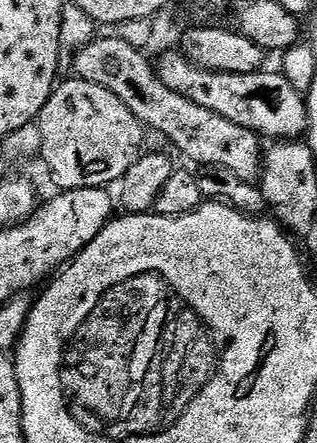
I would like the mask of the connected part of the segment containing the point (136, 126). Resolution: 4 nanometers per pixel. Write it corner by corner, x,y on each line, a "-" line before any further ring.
79,79
61,80
42,107
38,124
42,131
40,157
57,190
102,189
115,186
134,167
145,148
145,126
106,87

